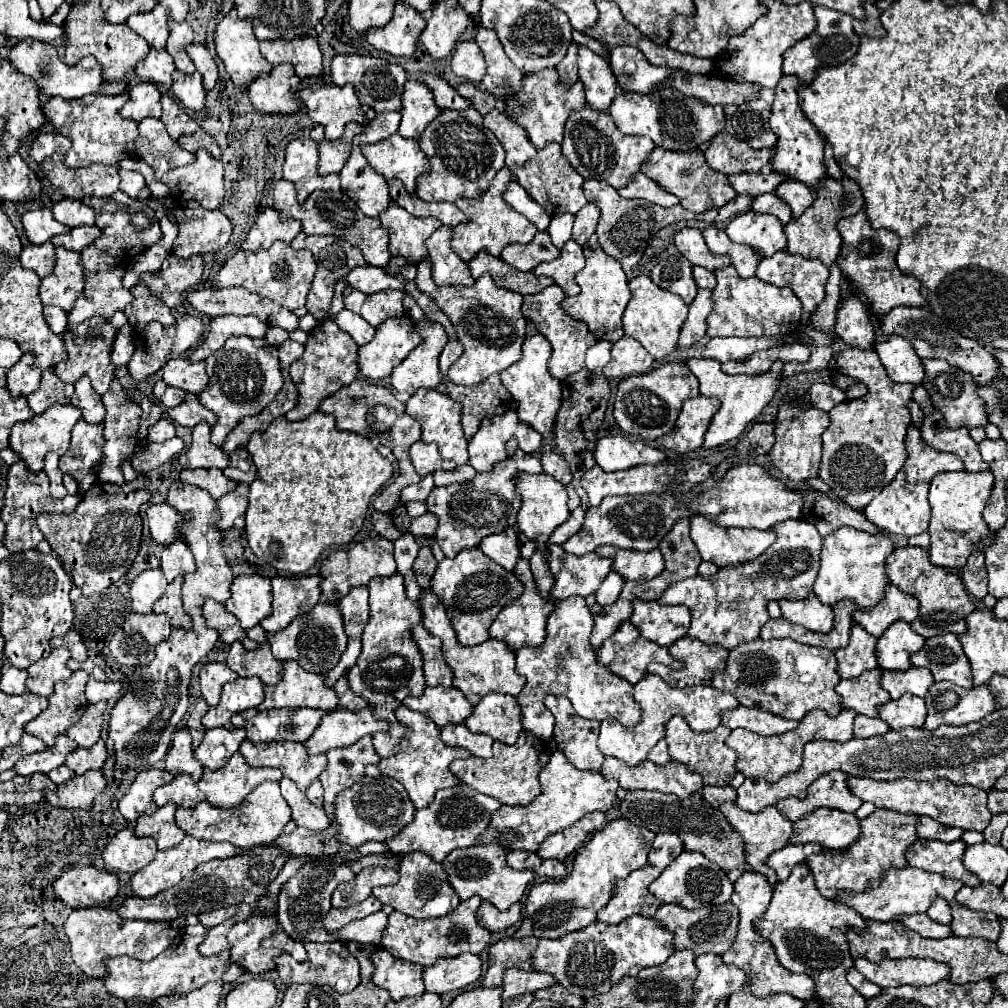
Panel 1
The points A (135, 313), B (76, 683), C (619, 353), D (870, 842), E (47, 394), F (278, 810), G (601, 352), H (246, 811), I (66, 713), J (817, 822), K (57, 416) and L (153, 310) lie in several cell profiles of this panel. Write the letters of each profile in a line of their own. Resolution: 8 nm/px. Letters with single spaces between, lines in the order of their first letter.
A L
B I
C
D
E
F H
G
J
K

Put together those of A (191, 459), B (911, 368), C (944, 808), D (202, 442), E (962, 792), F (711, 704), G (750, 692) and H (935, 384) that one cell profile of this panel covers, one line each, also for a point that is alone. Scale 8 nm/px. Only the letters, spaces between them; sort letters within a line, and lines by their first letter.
A D
B
C E
F
G
H

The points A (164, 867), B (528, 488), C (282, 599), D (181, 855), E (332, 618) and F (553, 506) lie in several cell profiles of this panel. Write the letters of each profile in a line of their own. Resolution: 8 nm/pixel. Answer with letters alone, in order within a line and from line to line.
A D
B F
C
E

